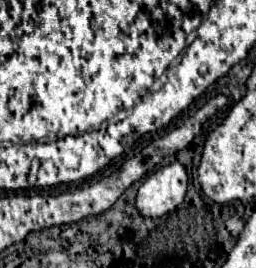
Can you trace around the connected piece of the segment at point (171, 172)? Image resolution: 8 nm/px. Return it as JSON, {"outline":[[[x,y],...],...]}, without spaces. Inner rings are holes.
{"outline":[[[169,163],[149,175],[135,197],[135,207],[143,217],[163,217],[175,211],[187,193],[187,173],[181,163]]]}

